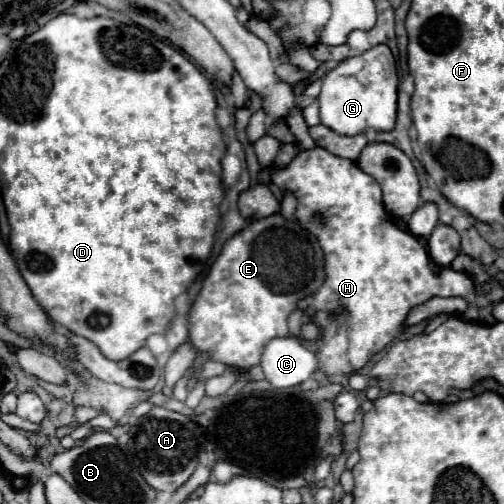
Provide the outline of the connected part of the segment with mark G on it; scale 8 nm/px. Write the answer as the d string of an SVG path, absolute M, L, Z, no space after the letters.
M375 45L357 57L343 59L325 75L317 101L321 123L339 135L353 137L369 129L391 131L397 115L397 67L391 49Z

